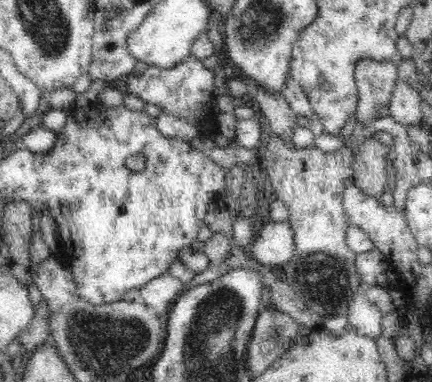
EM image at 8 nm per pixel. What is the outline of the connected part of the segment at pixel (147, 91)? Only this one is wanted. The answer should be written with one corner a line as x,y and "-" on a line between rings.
190,54
176,67
160,69
148,66
141,75
128,75
124,79
124,85
126,85
126,94
135,95
146,104
157,105
161,113
171,113
176,117
183,117
186,121
193,121
197,127
197,137
214,141
214,134
218,131
216,116
206,114
206,110
202,108
204,103
215,98
212,94
215,89
214,78
214,71
205,68
202,60

